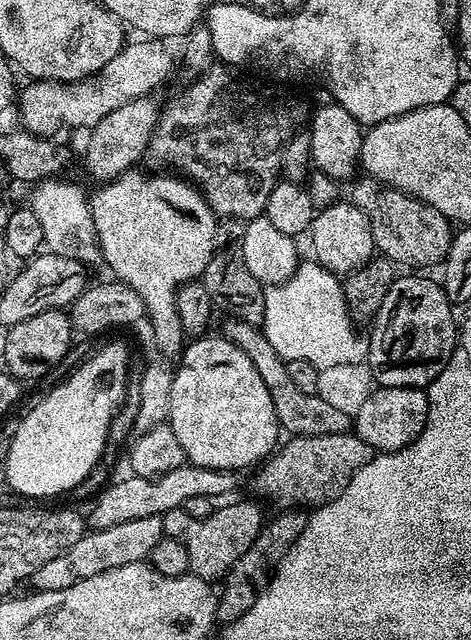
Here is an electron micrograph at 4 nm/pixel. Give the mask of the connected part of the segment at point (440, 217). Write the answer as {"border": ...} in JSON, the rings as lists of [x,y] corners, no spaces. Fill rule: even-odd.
{"border":[[[371,177],[357,178],[351,184],[350,201],[366,213],[376,251],[393,264],[405,263],[408,269],[424,269],[443,264],[450,249],[453,224],[438,209],[393,187],[385,187]],[[357,182],[357,183],[356,183]],[[356,183],[356,184],[355,184]]]}

